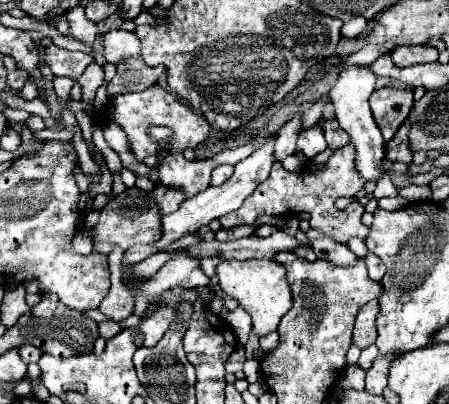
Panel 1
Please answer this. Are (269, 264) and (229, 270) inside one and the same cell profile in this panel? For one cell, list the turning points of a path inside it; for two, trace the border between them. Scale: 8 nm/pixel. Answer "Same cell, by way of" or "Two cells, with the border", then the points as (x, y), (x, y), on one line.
Same cell, by way of (248, 276)

